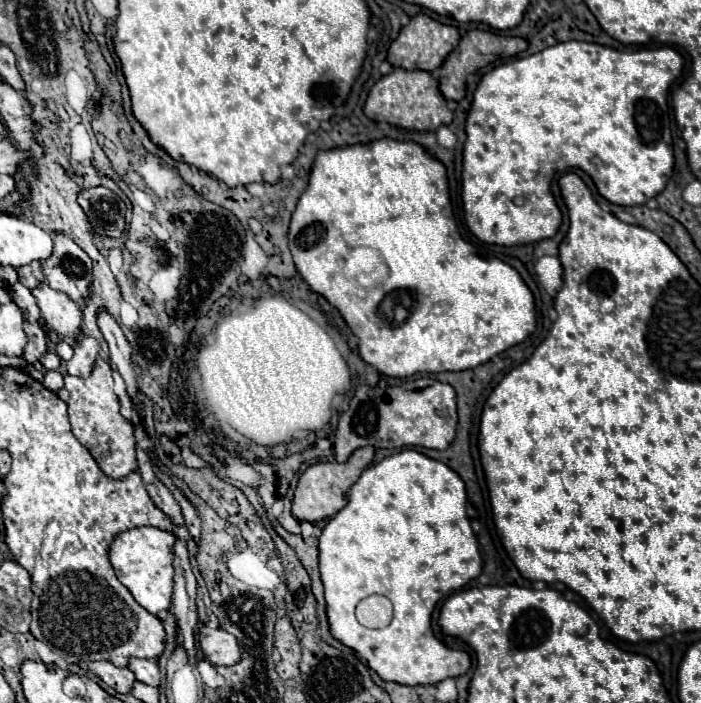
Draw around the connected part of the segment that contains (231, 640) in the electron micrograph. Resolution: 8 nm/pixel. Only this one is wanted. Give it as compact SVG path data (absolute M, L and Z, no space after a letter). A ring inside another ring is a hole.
M201 626L197 630L197 638L199 638L199 646L205 654L205 658L211 664L223 664L223 666L231 666L241 658L239 646L235 636L231 636L225 630L213 630L207 626Z

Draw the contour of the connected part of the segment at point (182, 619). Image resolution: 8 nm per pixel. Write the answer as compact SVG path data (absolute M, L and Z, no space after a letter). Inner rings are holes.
M181 536L175 540L175 586L173 586L173 606L179 630L183 632L183 646L187 650L189 662L195 660L195 624L197 624L197 608L195 608L195 592L197 582L191 572L187 544Z

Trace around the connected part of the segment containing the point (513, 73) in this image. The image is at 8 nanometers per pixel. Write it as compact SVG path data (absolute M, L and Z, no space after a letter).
M561 42L533 56L505 62L479 80L465 122L463 210L467 228L487 244L517 246L551 238L562 214L550 191L557 172L581 168L611 204L637 206L657 196L673 174L667 90L683 70L683 56L669 46L619 52L601 44Z

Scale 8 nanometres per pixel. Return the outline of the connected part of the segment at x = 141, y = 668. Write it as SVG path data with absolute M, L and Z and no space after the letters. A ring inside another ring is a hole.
M131 658L131 662L127 664L127 668L135 674L135 678L143 684L149 686L159 686L159 668L157 668L157 660L141 660L141 658Z

